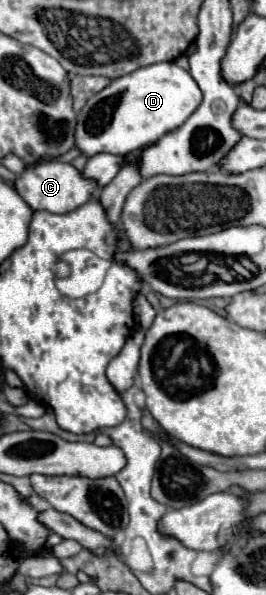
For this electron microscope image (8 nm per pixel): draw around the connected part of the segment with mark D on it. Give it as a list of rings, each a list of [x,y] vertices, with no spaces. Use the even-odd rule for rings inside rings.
[[[172,61],[142,67],[114,79],[106,89],[88,99],[78,113],[76,147],[92,157],[96,153],[128,155],[156,143],[166,133],[178,129],[202,103],[202,91],[194,77]]]

